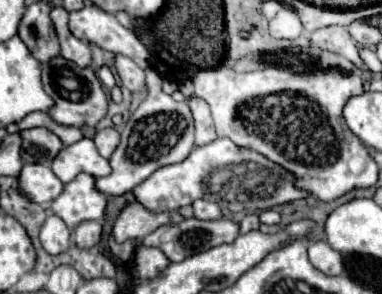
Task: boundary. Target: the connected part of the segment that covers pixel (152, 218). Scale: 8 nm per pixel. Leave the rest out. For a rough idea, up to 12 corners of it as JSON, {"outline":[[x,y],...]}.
{"outline":[[126,204],[116,218],[116,242],[138,240],[160,226],[178,224],[178,212],[154,214]]}

